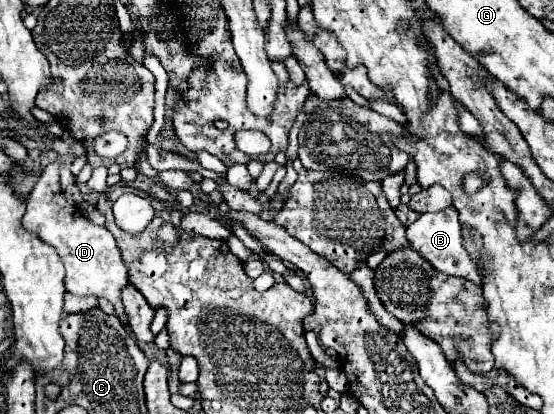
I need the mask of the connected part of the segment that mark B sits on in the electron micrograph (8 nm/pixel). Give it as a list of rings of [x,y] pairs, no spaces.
[[[454,206],[440,210],[440,212],[428,212],[422,214],[416,222],[412,222],[406,228],[406,236],[408,242],[414,250],[418,250],[418,254],[422,254],[422,258],[426,258],[434,270],[448,274],[448,276],[458,276],[464,280],[470,280],[474,284],[482,284],[482,262],[470,260],[468,252],[462,246],[462,226],[458,222],[458,212],[454,210]]]

